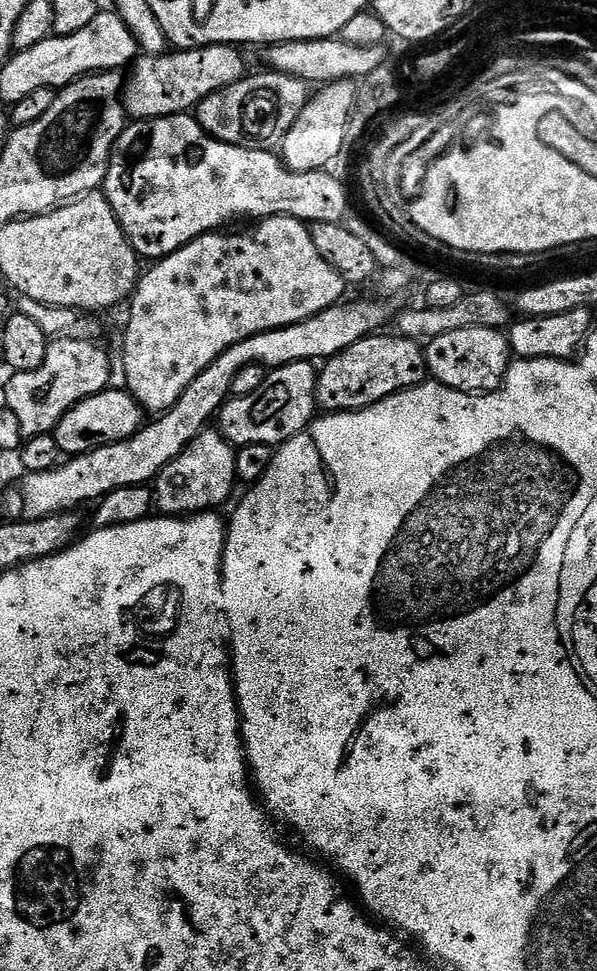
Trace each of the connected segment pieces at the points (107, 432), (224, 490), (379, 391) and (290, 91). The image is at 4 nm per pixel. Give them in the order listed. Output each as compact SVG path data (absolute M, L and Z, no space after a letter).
M109 387L90 398L78 401L62 418L62 422L58 422L54 435L65 457L81 456L133 436L142 426L140 416L142 417L140 403L131 392Z
M209 426L200 432L161 470L154 481L154 508L165 516L195 516L198 512L220 510L232 496L232 487L237 487L237 449L215 427Z
M373 334L354 342L342 354L323 361L316 377L316 407L321 413L357 412L374 406L395 392L417 388L429 379L424 348L417 341L395 334Z
M264 70L261 76L245 75L236 84L210 94L195 109L194 115L213 138L250 150L270 152L279 149L290 126L294 126L310 99L309 85L281 72Z

